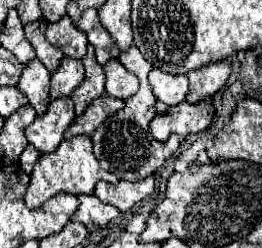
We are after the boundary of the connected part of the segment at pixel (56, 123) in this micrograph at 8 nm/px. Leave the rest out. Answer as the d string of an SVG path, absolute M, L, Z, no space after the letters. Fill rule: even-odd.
M70 97L64 99L52 99L48 103L48 109L44 115L36 117L26 129L28 141L40 151L40 153L52 153L64 139L64 131L74 121L74 103Z

